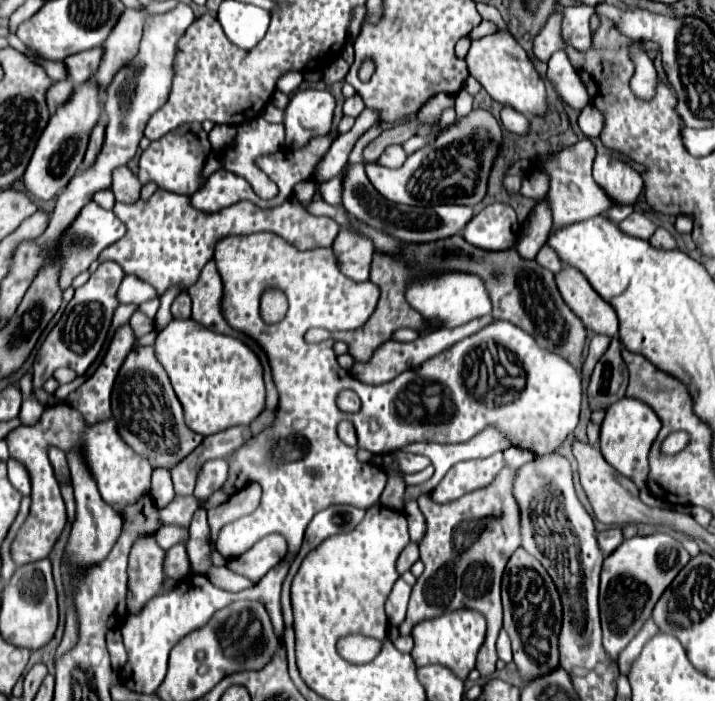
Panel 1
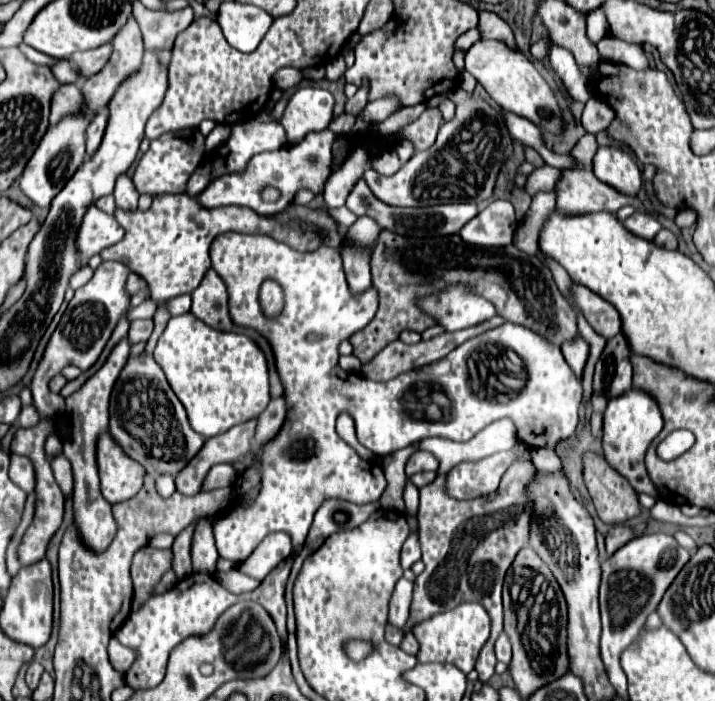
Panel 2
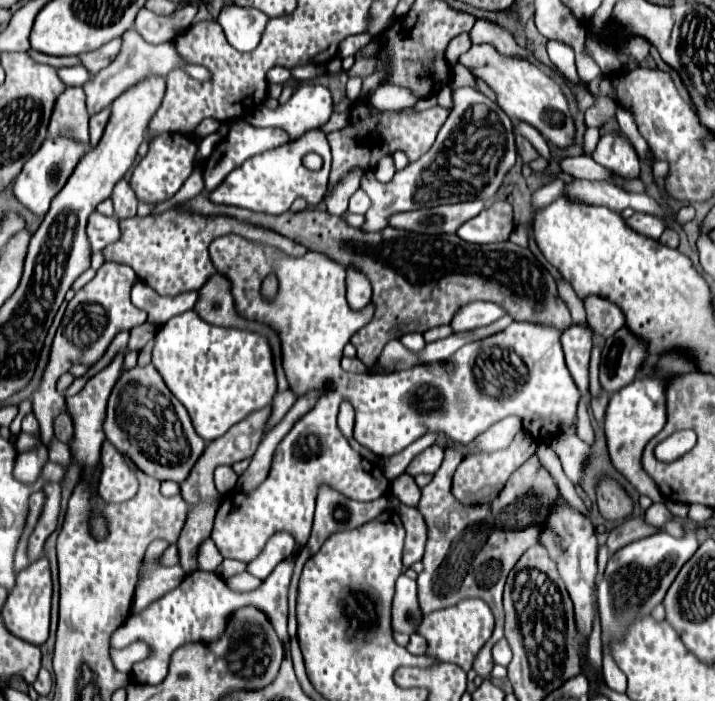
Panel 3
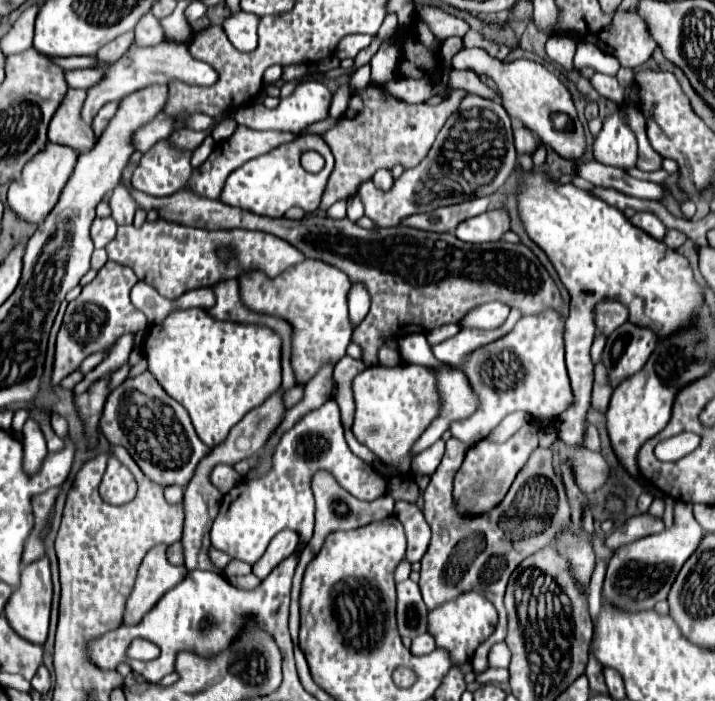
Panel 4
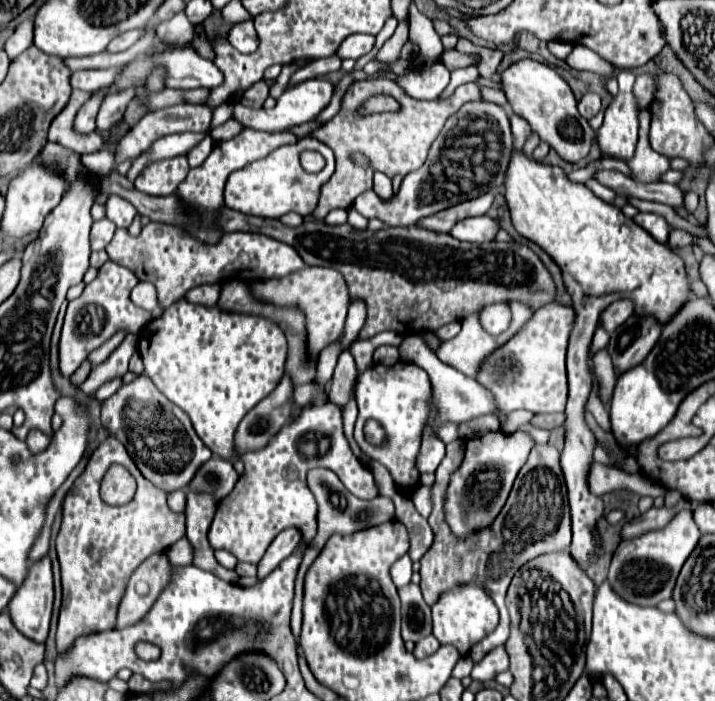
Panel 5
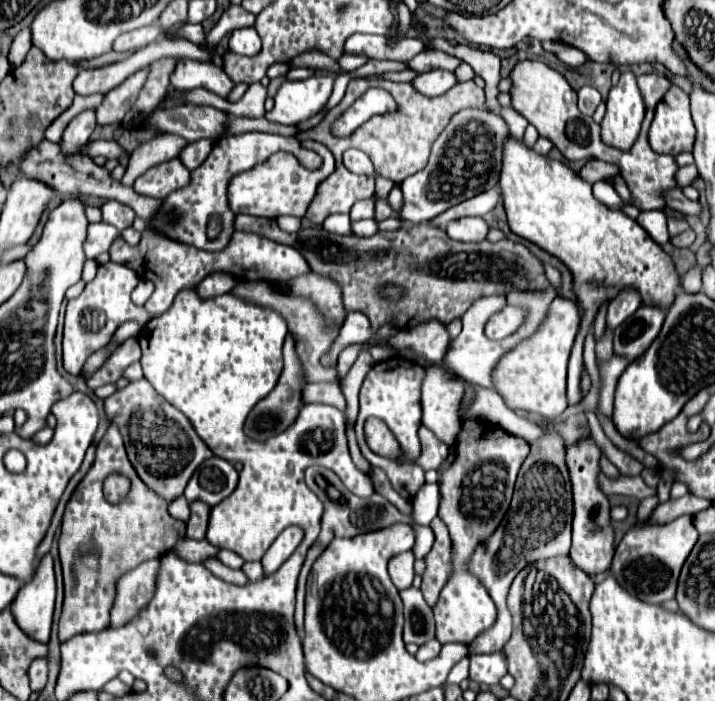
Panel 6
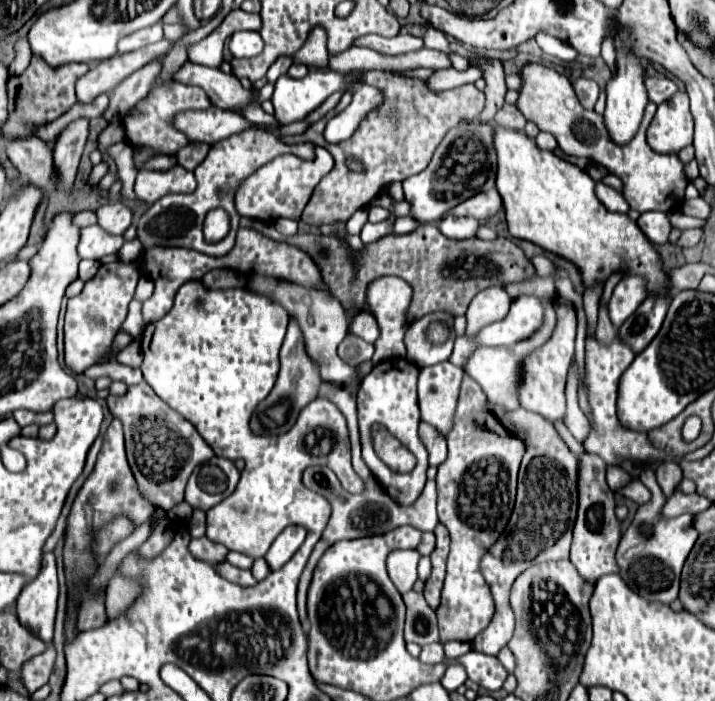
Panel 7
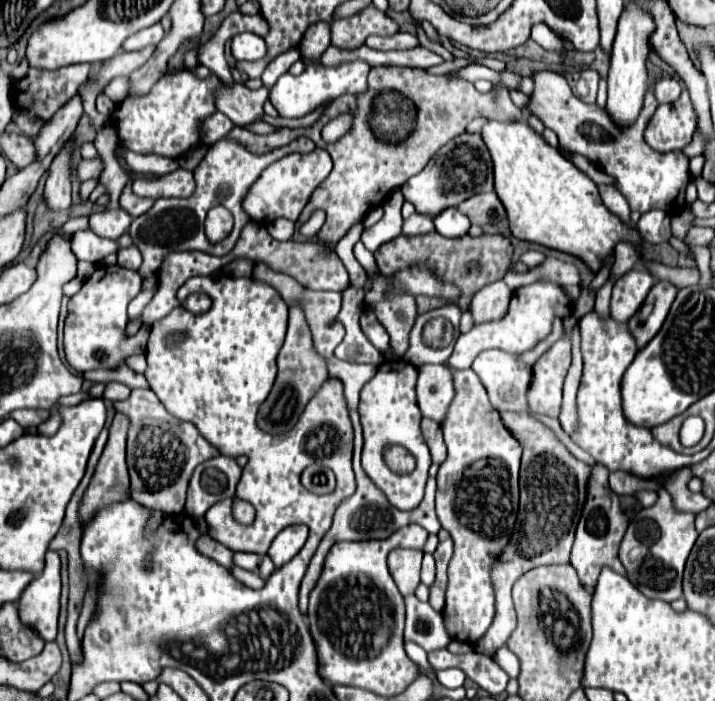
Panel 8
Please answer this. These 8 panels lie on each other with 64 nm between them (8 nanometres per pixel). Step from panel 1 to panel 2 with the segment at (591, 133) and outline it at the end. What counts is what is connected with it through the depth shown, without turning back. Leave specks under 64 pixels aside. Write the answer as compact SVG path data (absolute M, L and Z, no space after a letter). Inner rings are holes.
M590 98L581 116L581 124L586 132L597 134L606 130L614 119L614 111L604 100Z

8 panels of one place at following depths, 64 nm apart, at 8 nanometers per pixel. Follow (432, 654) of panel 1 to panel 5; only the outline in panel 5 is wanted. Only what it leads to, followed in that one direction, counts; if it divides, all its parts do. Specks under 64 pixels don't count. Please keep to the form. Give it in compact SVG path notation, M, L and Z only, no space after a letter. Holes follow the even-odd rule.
M460 586L452 592L446 592L432 606L432 626L432 634L440 644L450 644L460 650L460 656L466 656L474 644L478 644L498 626L498 608L480 586Z

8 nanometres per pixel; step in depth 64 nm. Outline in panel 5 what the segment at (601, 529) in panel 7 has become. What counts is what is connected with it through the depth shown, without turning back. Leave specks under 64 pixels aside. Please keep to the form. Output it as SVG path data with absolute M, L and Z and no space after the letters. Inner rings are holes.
M514 152L504 188L516 230L550 254L550 258L560 266L564 286L572 296L574 322L566 356L570 394L564 410L566 432L560 466L568 486L568 502L572 512L570 554L576 562L588 566L596 548L590 530L604 512L602 500L590 494L586 484L596 438L584 420L586 402L592 392L590 344L598 316L610 302L628 298L634 302L634 314L654 316L664 326L690 300L690 280L678 254L668 250L666 244L654 242L654 238L626 218L620 208L600 200L584 184L570 182L558 166L544 166L520 152Z

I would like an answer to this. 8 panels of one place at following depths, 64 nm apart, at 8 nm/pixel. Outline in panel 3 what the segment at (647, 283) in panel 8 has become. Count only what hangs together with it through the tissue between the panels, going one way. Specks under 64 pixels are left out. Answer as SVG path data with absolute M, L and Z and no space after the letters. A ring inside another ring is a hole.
M586 296L584 298L584 308L586 308L588 324L594 330L594 334L598 334L598 336L608 338L624 326L622 310L616 304L608 302L600 296Z

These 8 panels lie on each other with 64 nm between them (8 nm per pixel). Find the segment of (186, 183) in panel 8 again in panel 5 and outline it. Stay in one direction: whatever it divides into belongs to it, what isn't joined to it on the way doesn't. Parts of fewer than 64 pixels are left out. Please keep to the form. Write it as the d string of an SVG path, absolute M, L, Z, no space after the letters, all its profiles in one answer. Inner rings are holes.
M186 156L154 160L148 166L144 166L144 170L134 180L134 186L136 190L146 192L150 196L170 196L178 190L188 170L190 166Z

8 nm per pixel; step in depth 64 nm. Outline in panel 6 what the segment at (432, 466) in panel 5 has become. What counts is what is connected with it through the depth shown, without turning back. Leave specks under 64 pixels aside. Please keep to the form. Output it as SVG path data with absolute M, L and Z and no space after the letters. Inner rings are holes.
M426 426L420 428L420 442L422 442L422 454L418 458L418 466L422 466L422 470L438 470L448 456L448 446L440 442L434 436L434 432L428 430Z

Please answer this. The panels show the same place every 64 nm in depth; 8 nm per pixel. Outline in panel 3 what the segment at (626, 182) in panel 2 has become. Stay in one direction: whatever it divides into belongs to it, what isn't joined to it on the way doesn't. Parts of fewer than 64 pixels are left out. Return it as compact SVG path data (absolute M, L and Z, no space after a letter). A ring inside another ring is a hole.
M620 132L606 134L604 138L600 138L592 158L594 162L610 170L610 174L620 176L624 180L636 180L640 176L638 154L628 142L628 138L622 138Z

